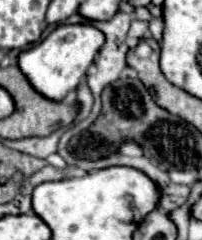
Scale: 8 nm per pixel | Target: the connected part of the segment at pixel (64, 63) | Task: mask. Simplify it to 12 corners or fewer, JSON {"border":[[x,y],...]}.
{"border":[[89,24],[57,26],[19,54],[41,96],[77,88],[105,36]]}

